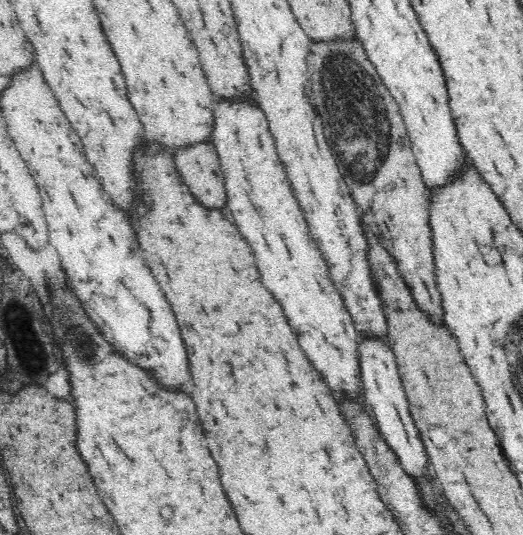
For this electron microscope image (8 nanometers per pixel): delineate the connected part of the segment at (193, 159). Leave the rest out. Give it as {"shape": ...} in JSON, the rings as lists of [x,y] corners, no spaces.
{"shape":[[[212,139],[210,144],[176,150],[174,162],[182,180],[202,206],[210,210],[222,210],[226,206],[223,172]]]}

